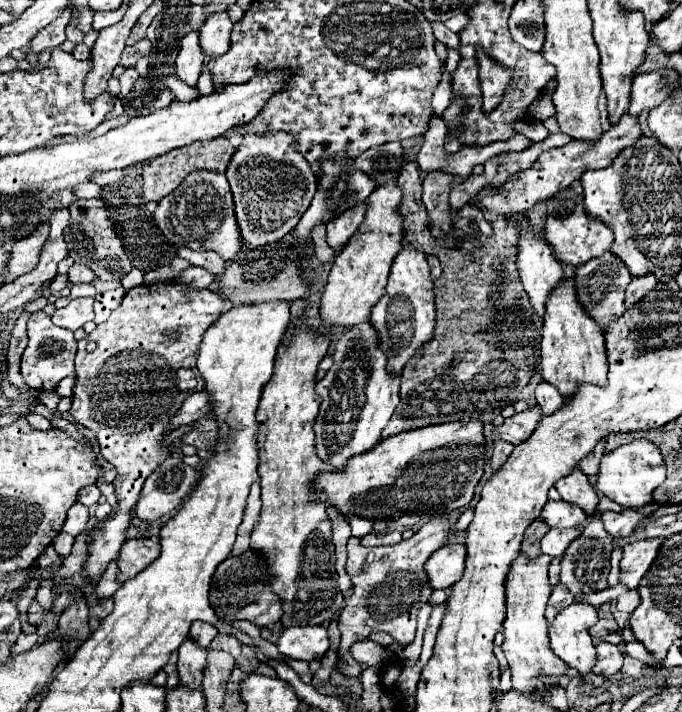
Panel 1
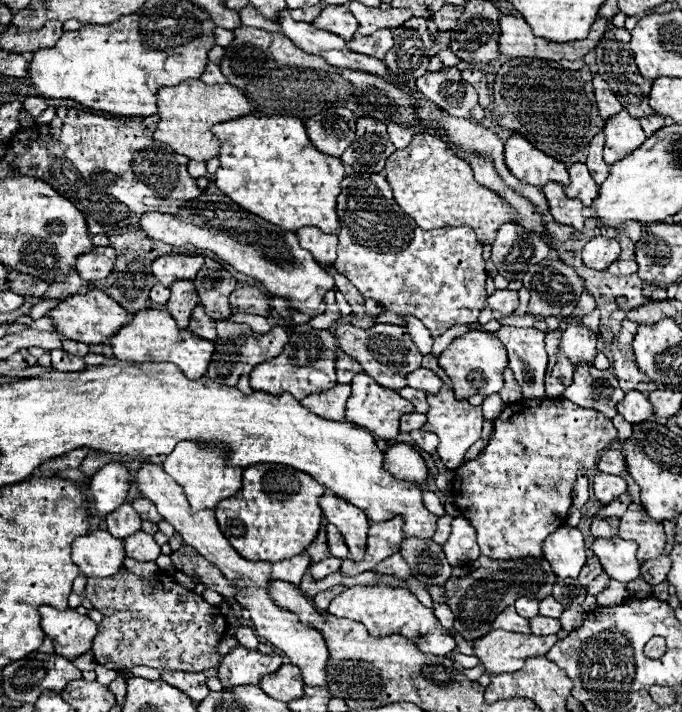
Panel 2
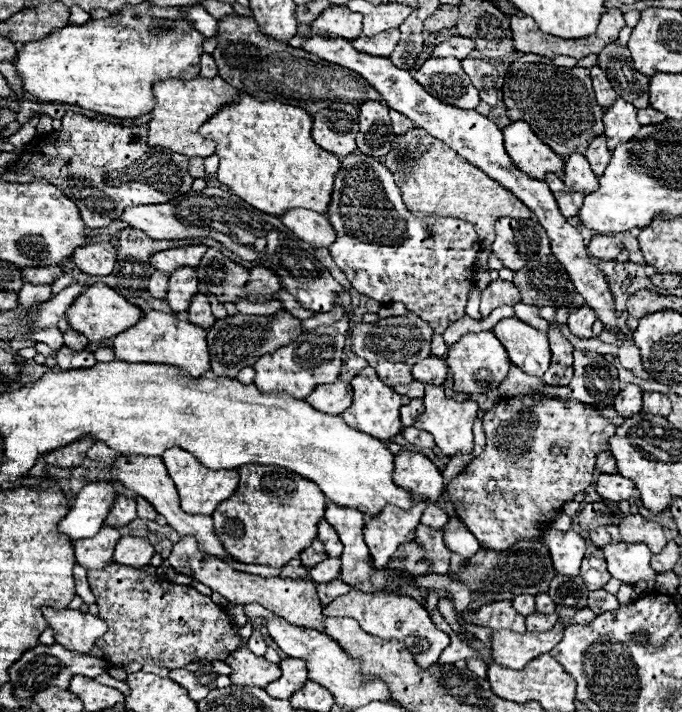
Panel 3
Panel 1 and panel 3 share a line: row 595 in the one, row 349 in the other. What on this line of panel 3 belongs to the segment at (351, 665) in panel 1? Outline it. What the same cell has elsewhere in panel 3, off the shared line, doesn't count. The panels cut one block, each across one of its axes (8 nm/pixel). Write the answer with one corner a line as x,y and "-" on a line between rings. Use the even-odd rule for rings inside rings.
408,310
402,316
380,318
376,324
374,322
356,324
354,328
350,328
350,336
352,336
352,344
350,344
352,352
360,358
366,358
386,386
396,386
396,384
408,384
414,380
410,368
418,360
422,360
422,356
430,354
430,342
432,342
434,330
416,312

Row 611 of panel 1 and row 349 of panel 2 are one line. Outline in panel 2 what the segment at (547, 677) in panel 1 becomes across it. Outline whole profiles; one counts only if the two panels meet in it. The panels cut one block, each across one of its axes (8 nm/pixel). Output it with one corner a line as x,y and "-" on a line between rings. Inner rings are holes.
502,326
496,338
508,350
508,368
522,386
522,398
544,398
544,374
548,368
548,354
544,350
544,336
536,328

